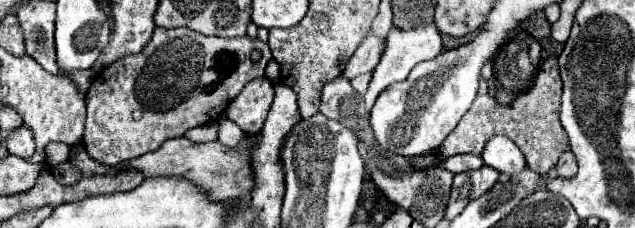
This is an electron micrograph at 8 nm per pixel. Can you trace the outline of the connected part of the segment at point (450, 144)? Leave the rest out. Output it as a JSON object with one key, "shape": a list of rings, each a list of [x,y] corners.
{"shape":[[[549,57],[539,67],[539,75],[535,85],[517,97],[509,107],[499,105],[493,97],[489,97],[487,87],[483,87],[477,93],[477,99],[473,101],[467,115],[463,115],[463,121],[459,121],[457,129],[451,131],[451,135],[443,141],[441,153],[443,157],[451,157],[457,153],[473,153],[479,155],[485,147],[485,143],[497,135],[507,135],[525,155],[527,167],[533,169],[539,175],[545,175],[551,171],[551,167],[557,163],[559,155],[569,149],[569,141],[565,135],[565,129],[559,123],[559,105],[561,105],[561,77],[559,77],[559,65],[555,57]]]}

